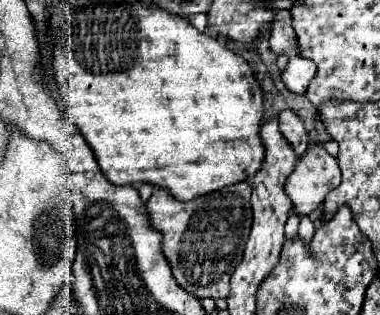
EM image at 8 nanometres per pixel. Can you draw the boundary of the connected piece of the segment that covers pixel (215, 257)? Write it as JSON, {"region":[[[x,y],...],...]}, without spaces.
{"region":[[[240,181],[234,187],[226,187],[222,191],[214,191],[202,197],[196,197],[192,201],[180,201],[174,195],[170,195],[168,189],[156,187],[152,197],[146,203],[150,213],[150,223],[154,229],[158,229],[164,235],[164,255],[168,255],[168,263],[172,265],[172,273],[176,281],[190,291],[192,295],[198,295],[198,299],[210,297],[210,299],[226,299],[228,297],[228,283],[234,267],[238,267],[242,259],[242,247],[248,241],[250,227],[252,227],[252,207],[250,207],[250,183]]]}

